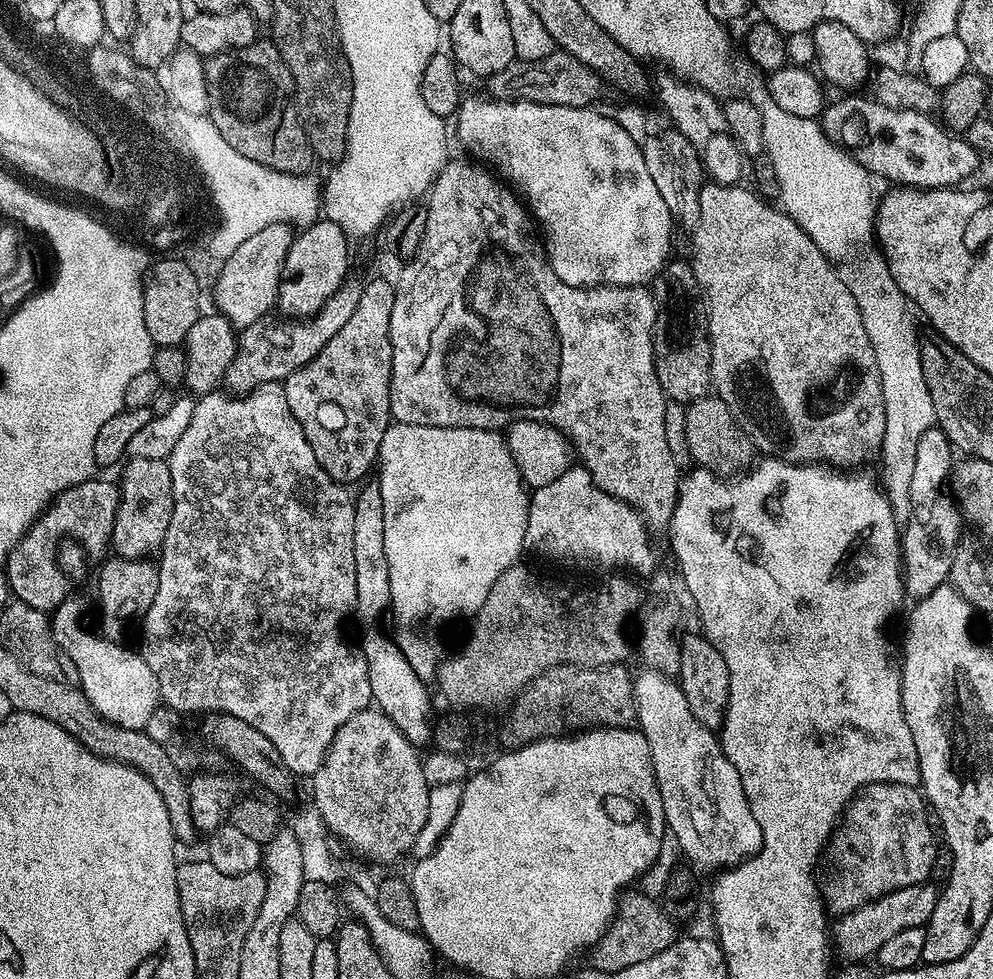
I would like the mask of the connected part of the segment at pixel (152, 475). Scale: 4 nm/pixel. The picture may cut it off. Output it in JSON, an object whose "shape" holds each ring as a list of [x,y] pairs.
{"shape":[[[133,456],[123,465],[124,473],[118,476],[120,505],[114,518],[111,551],[123,560],[144,560],[159,553],[170,526],[174,510],[174,494],[170,482],[167,460]]]}

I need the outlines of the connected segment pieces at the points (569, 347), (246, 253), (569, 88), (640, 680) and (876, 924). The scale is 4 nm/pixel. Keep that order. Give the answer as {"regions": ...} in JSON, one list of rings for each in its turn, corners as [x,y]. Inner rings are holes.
{"regions":[[[[452,158],[440,169],[426,196],[428,209],[426,234],[422,238],[416,255],[403,265],[404,269],[401,270],[400,277],[395,277],[394,280],[396,286],[394,310],[390,310],[390,326],[388,327],[392,347],[392,373],[390,374],[392,420],[397,424],[413,424],[414,426],[487,428],[489,430],[507,429],[508,425],[513,424],[515,420],[533,420],[549,424],[557,428],[563,436],[568,437],[579,463],[588,469],[589,474],[592,475],[592,481],[603,492],[635,508],[649,529],[667,529],[676,509],[676,499],[680,497],[682,472],[676,467],[674,454],[670,454],[670,446],[666,442],[666,397],[658,382],[652,345],[652,327],[656,321],[658,306],[654,302],[651,291],[644,286],[619,288],[613,284],[595,288],[566,286],[566,282],[560,281],[552,267],[548,265],[545,249],[538,236],[538,241],[536,241],[536,236],[532,233],[533,221],[521,197],[511,187],[501,183],[487,167],[476,164],[467,164],[464,160]]],[[[271,224],[258,234],[250,234],[234,254],[223,257],[224,265],[216,276],[216,289],[212,296],[216,299],[215,311],[231,322],[233,329],[243,330],[254,322],[265,319],[271,308],[277,307],[276,295],[280,289],[282,270],[286,254],[290,250],[294,232],[289,225]]],[[[555,51],[546,54],[538,62],[526,62],[515,59],[506,70],[498,70],[487,77],[487,95],[496,102],[511,102],[525,100],[535,104],[549,104],[550,106],[570,106],[571,108],[587,108],[595,105],[600,96],[602,81],[594,70],[587,68],[578,58],[569,52]]],[[[637,671],[632,681],[636,703],[636,724],[652,751],[652,765],[656,771],[658,790],[666,792],[666,774],[672,774],[670,770],[674,770],[678,774],[684,774],[684,778],[686,776],[690,778],[694,770],[692,766],[698,766],[692,762],[707,761],[713,755],[714,736],[709,729],[699,724],[694,714],[690,714],[686,694],[682,694],[679,683],[673,677],[663,676],[661,672],[643,671]]],[[[925,882],[906,888],[899,888],[888,896],[860,908],[856,912],[847,912],[831,925],[830,940],[834,945],[834,952],[841,956],[844,962],[864,962],[875,957],[882,945],[890,938],[894,938],[902,930],[923,928],[931,921],[936,905],[938,888],[935,883]]]]}

